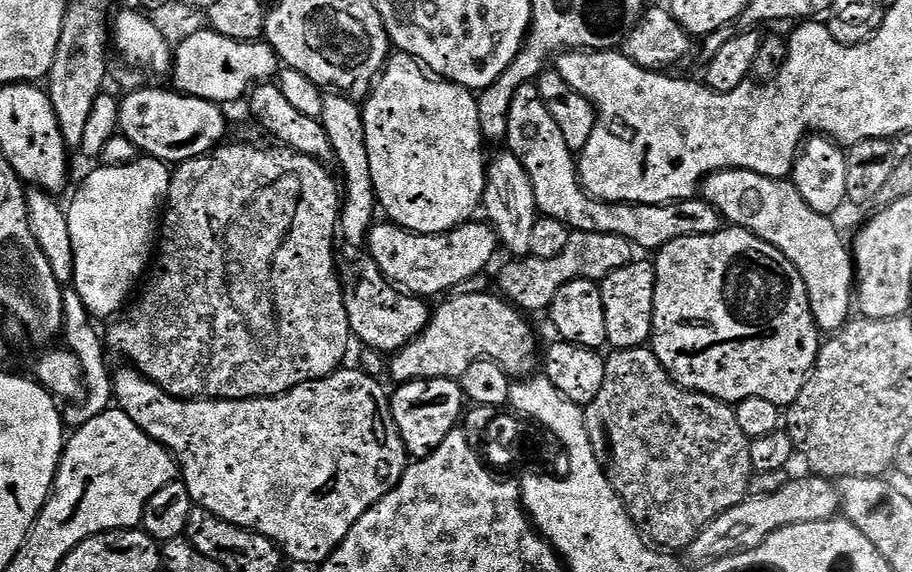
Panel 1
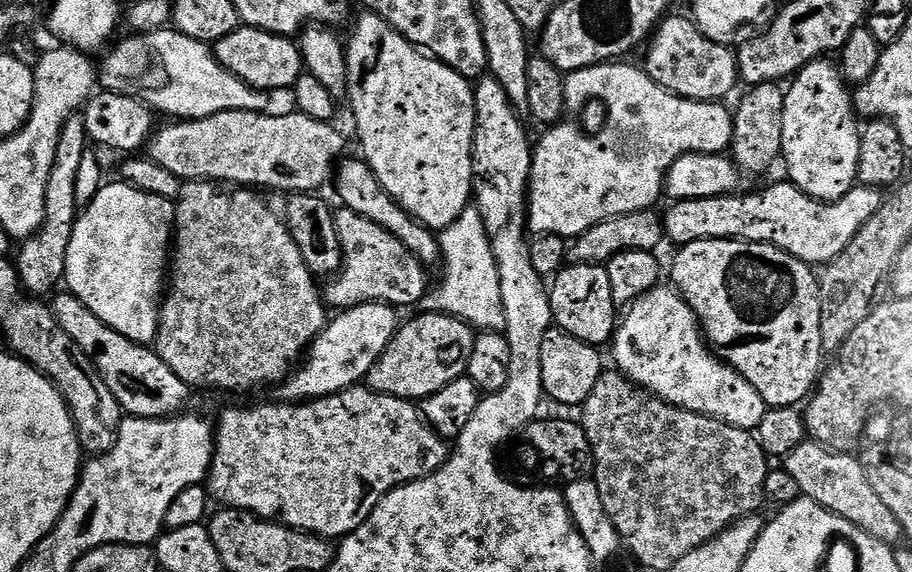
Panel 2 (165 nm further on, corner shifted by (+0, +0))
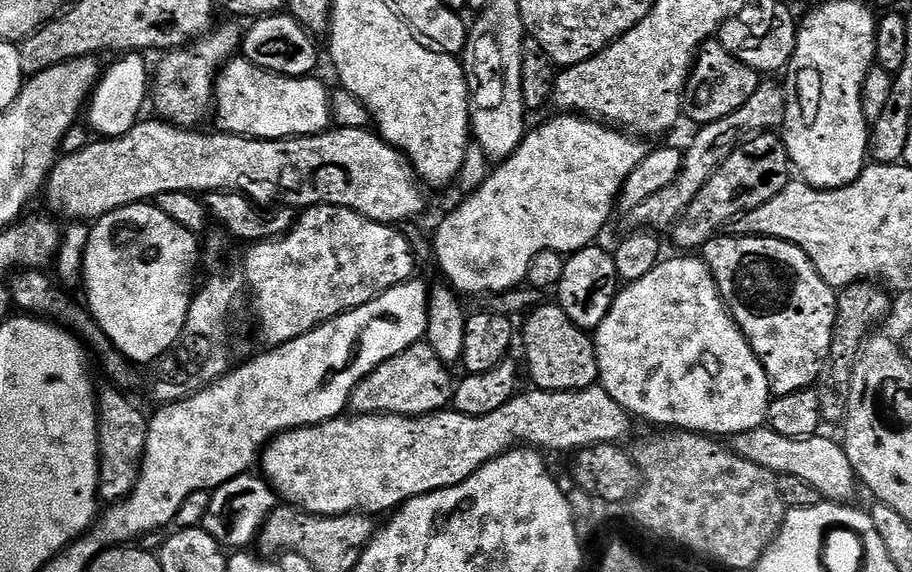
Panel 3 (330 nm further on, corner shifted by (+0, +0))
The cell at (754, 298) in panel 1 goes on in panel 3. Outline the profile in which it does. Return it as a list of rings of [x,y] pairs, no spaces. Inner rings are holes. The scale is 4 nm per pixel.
[[[717,234],[704,244],[702,259],[712,272],[729,314],[740,327],[756,357],[764,363],[769,393],[772,396],[785,396],[812,388],[830,350],[832,331],[836,325],[837,289],[831,288],[820,277],[810,258],[806,258],[806,254],[790,242],[769,236],[724,235]]]

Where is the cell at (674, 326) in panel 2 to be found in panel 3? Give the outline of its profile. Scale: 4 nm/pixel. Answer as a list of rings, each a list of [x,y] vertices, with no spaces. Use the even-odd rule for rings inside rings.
[[[692,254],[676,255],[678,256],[674,257],[673,260],[661,259],[656,268],[650,270],[650,274],[646,274],[646,278],[638,278],[638,282],[633,284],[624,284],[617,291],[606,318],[602,318],[602,322],[594,330],[596,357],[600,371],[599,387],[604,388],[606,394],[610,394],[610,398],[614,398],[614,402],[618,402],[618,406],[625,408],[633,417],[641,416],[642,419],[649,420],[652,424],[665,424],[663,427],[668,430],[698,432],[713,438],[731,438],[746,430],[765,427],[764,419],[766,418],[770,393],[764,363],[756,357],[740,327],[736,325],[734,318],[729,314],[728,307],[725,306],[724,299],[716,288],[712,272],[703,259]]]

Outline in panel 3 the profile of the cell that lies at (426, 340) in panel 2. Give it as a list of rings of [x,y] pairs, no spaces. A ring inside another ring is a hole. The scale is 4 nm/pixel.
[[[428,343],[415,344],[402,350],[402,354],[394,354],[394,358],[382,362],[369,376],[362,378],[348,398],[348,408],[361,416],[425,416],[431,412],[443,412],[451,405],[454,387],[454,379],[448,372],[451,372],[449,367],[440,361]]]

